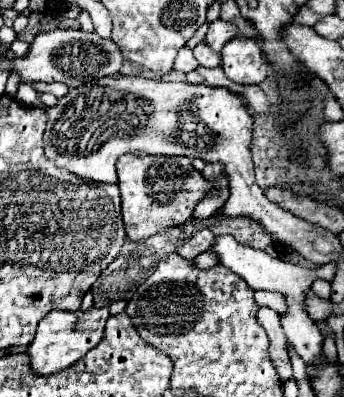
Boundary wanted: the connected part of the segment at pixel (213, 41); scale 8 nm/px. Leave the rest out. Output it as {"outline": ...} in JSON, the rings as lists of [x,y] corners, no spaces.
{"outline":[[[214,21],[208,25],[208,33],[206,33],[206,45],[214,51],[214,53],[222,53],[224,45],[236,37],[236,27],[228,21]]]}

